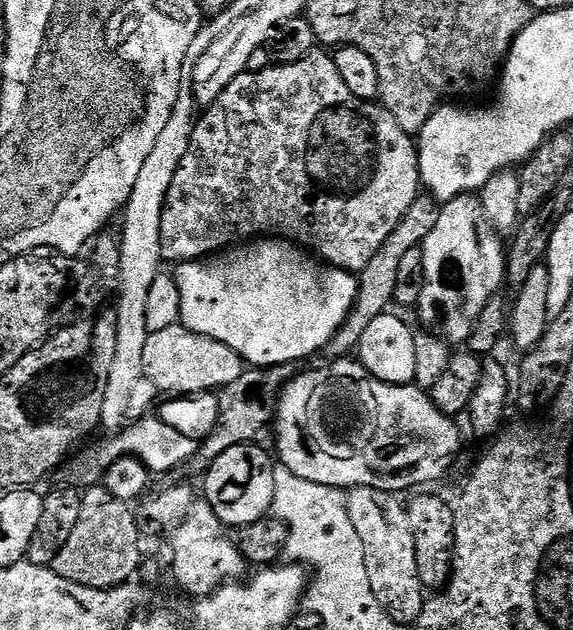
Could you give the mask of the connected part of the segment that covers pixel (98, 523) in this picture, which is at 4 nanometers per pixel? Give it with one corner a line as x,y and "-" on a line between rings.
91,486
82,494
79,524
57,553
51,567
58,577
86,588
120,587
141,568
144,556
140,541
142,534
135,510
108,493
106,487

